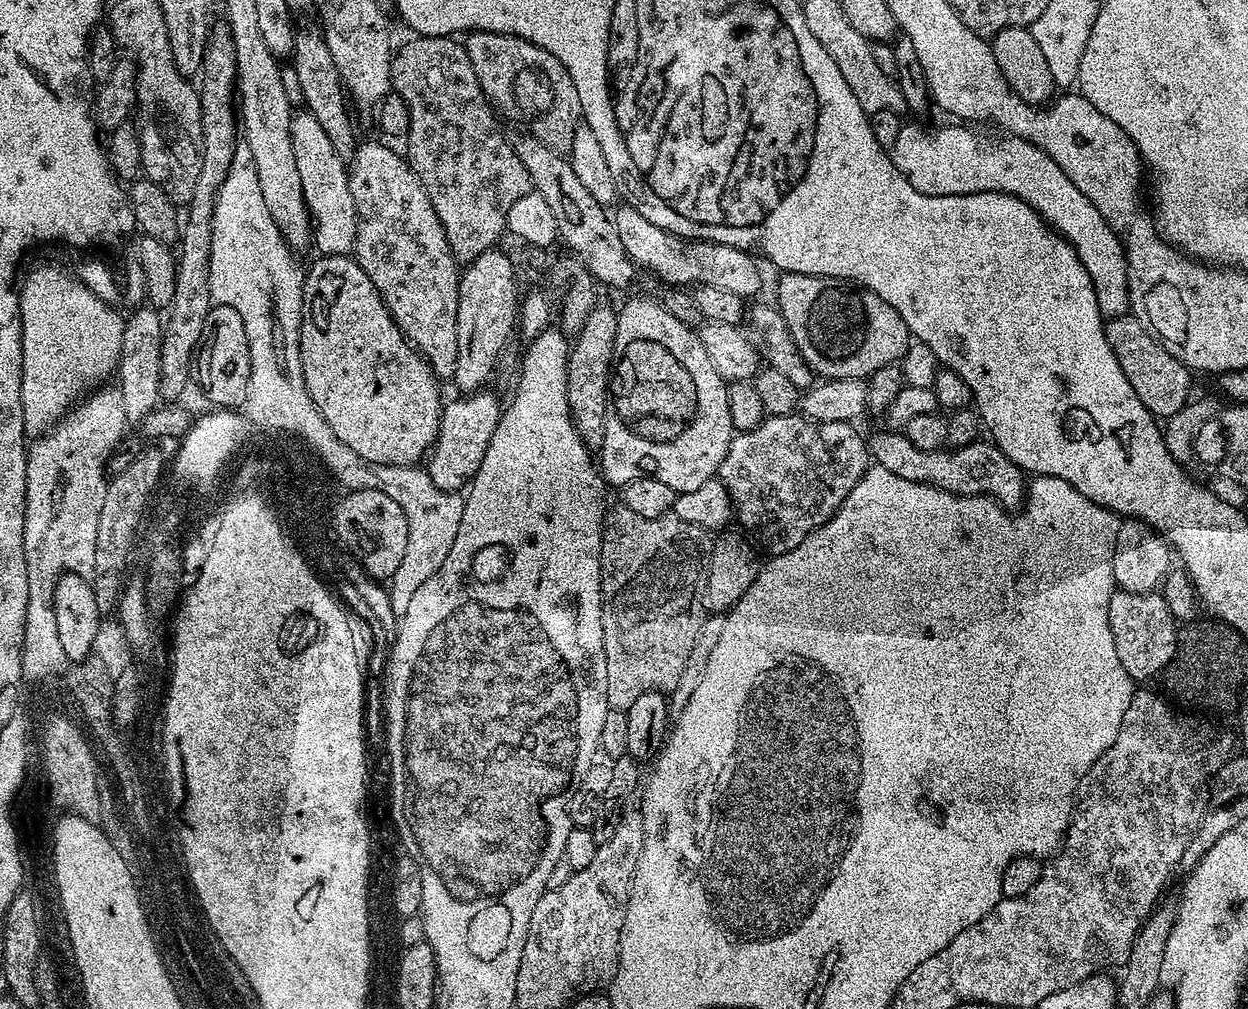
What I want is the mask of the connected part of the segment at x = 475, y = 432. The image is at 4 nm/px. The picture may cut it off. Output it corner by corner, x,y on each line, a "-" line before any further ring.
492,390
460,394
457,397
457,400
452,400
449,404
447,401
443,405
440,413
440,433
426,460
426,471
430,474
434,486
447,492
460,492
465,485
474,479
478,466
482,466
482,458
486,458
486,446
490,446
490,438
494,438
494,430
498,426
502,411
502,403
500,404
498,398
500,396

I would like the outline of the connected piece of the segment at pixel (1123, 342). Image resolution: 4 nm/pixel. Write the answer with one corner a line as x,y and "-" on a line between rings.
1131,314
1113,316
1105,323
1106,342
1110,342
1110,350
1114,350
1114,358
1118,358
1118,366
1122,366
1122,374
1126,374
1134,394
1142,398
1142,406
1150,410
1157,418
1167,418
1178,414
1189,403
1192,392
1194,373
1187,368
1170,350
1166,350

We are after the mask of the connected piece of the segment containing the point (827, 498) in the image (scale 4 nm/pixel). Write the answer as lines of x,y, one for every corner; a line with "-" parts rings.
797,414
794,416
768,416
758,426
758,430
750,430
749,432
736,432
732,437
730,450
726,454
726,458
722,462
718,479
726,486
726,490
730,494
732,503
734,505
734,516
738,521
739,527
745,533
756,535
754,537
755,543
768,551
772,556
781,556
790,550
794,550
794,546
798,546
804,539
806,539
815,528
820,528
828,521
840,508
841,502
850,494
850,490
854,490
857,482
864,477
864,473
870,467
870,457
868,455
868,446
865,437
859,436
855,432
855,427
846,422
814,422
813,420
805,418
803,415

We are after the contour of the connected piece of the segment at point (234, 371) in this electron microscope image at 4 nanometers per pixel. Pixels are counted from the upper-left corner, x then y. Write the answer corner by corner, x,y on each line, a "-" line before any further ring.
216,304
206,314
206,326
202,326
202,338
194,357
194,376
204,383
204,392
208,395
209,405
217,409
239,409
246,398
246,390
250,382
250,346
246,342
246,326
242,326
242,318
238,310
230,310
230,306

